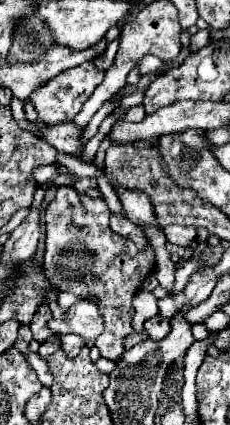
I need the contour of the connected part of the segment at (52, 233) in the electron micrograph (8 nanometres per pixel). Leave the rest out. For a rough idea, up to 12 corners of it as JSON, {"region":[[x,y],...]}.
{"region":[[59,187],[45,209],[43,273],[95,297],[95,345],[115,361],[151,243],[113,233],[103,197]]}

